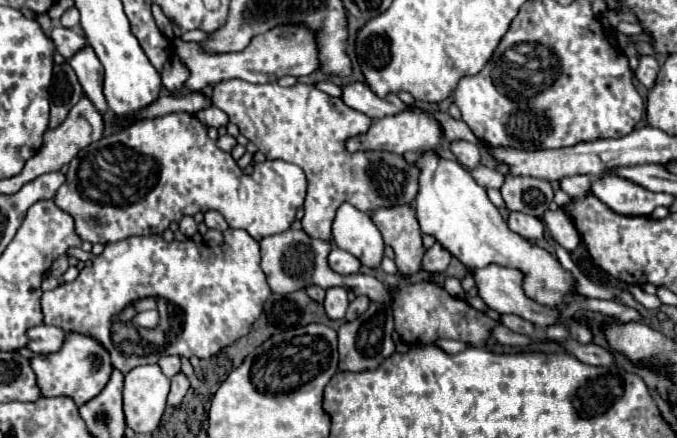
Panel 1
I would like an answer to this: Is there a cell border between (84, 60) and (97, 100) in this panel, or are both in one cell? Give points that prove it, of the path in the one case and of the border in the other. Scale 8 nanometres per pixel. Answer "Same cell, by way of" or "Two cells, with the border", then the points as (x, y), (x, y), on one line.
Same cell, by way of (80, 68)

